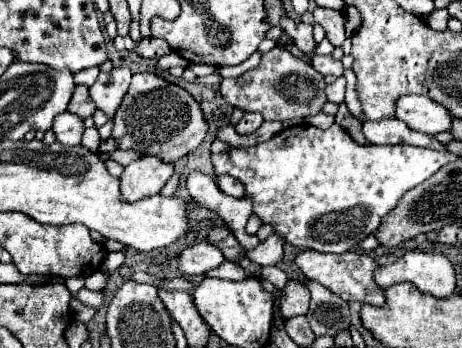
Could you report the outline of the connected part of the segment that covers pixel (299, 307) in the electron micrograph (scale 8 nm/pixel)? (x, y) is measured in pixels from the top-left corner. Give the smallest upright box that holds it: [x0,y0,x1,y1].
[281,281,310,317]

